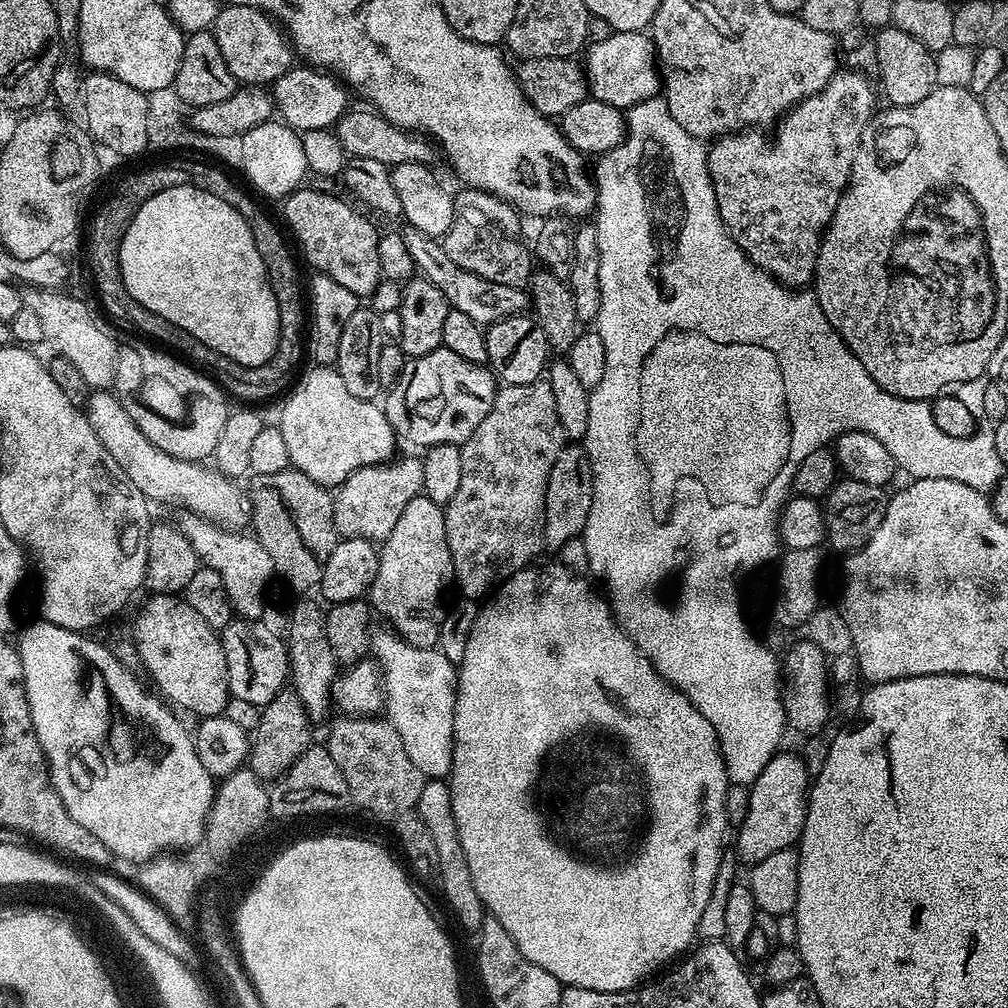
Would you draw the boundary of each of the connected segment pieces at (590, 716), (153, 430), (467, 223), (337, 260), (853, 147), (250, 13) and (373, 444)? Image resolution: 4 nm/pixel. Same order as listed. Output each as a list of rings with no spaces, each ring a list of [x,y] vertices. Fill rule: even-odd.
[[[559,562],[544,564],[541,568],[536,567],[529,566],[509,576],[495,589],[494,595],[487,601],[489,604],[485,608],[483,605],[477,611],[474,630],[470,630],[470,642],[466,642],[466,654],[458,665],[452,731],[452,771],[447,781],[452,795],[454,826],[458,828],[458,842],[462,842],[466,866],[470,866],[474,890],[478,890],[478,898],[484,903],[487,915],[493,916],[502,926],[502,930],[506,930],[506,934],[514,938],[514,946],[522,950],[526,959],[534,962],[534,966],[542,966],[546,974],[554,974],[554,978],[558,978],[561,985],[603,992],[625,992],[628,988],[637,987],[641,982],[647,981],[665,966],[671,965],[677,957],[687,953],[690,945],[697,939],[698,918],[702,918],[702,910],[705,909],[706,902],[710,902],[710,890],[714,890],[714,878],[718,874],[720,860],[726,854],[724,831],[729,831],[730,828],[726,818],[726,790],[730,783],[728,771],[724,765],[724,756],[720,752],[714,726],[710,726],[710,722],[706,722],[706,718],[698,714],[696,707],[673,684],[657,674],[655,666],[640,653],[639,646],[617,622],[611,603],[599,591],[596,593],[584,581],[583,575],[571,572]],[[656,706],[662,712],[676,714],[676,762],[672,760],[670,766],[662,760],[658,762],[656,758],[664,756],[652,754],[656,752],[656,744],[644,744],[644,740],[640,744],[640,738],[634,740],[638,744],[630,746],[630,754],[634,754],[637,762],[648,768],[648,781],[652,784],[650,803],[652,808],[656,808],[656,825],[652,828],[651,834],[648,834],[648,844],[644,844],[643,851],[636,855],[636,864],[628,864],[628,868],[620,868],[620,872],[603,872],[601,868],[588,868],[588,864],[576,864],[576,860],[568,860],[568,856],[564,856],[560,848],[552,848],[552,844],[544,840],[544,832],[540,832],[540,824],[536,824],[536,816],[532,816],[532,804],[528,804],[528,788],[532,785],[532,776],[536,776],[536,760],[544,756],[544,748],[548,748],[548,744],[556,744],[556,740],[564,736],[566,729],[584,728],[584,724],[601,724],[603,728],[616,728],[616,732],[620,732],[620,716],[628,716],[626,712],[656,712]]]
[[[124,342],[116,350],[116,369],[112,388],[118,402],[122,402],[126,414],[130,414],[130,422],[134,422],[134,426],[138,426],[138,430],[142,430],[142,434],[146,434],[146,438],[150,438],[150,442],[158,446],[158,450],[166,450],[166,454],[179,460],[207,461],[214,446],[218,446],[222,426],[226,426],[226,418],[230,411],[229,401],[225,399],[220,404],[208,404],[208,400],[204,400],[204,404],[197,402],[196,408],[192,408],[192,420],[188,420],[184,428],[176,428],[176,424],[164,424],[160,416],[152,416],[148,408],[140,408],[140,400],[136,400],[136,384],[140,384],[140,356],[132,352],[132,342]]]
[[[464,186],[461,189],[454,196],[454,222],[450,222],[450,230],[442,237],[446,254],[450,254],[450,259],[462,266],[462,270],[478,274],[478,278],[502,282],[502,286],[524,288],[532,279],[534,256],[529,245],[527,248],[520,241],[521,213],[480,188]]]
[[[301,186],[289,196],[283,197],[283,223],[292,227],[290,236],[300,243],[299,255],[309,260],[321,276],[334,278],[346,286],[350,294],[361,298],[371,297],[381,282],[378,266],[378,242],[381,229],[376,229],[362,213],[351,208],[335,191],[319,192],[314,186]]]
[[[837,70],[822,91],[789,108],[775,125],[776,140],[767,140],[760,130],[745,130],[729,132],[708,148],[708,169],[724,229],[750,260],[785,287],[804,288],[813,283],[820,241],[848,187],[864,131],[878,108],[878,92],[874,84],[872,89],[871,79],[859,70],[851,71]]]
[[[228,2],[221,7],[214,25],[218,50],[230,66],[237,82],[244,86],[271,86],[294,64],[294,49],[286,39],[279,23],[267,12],[254,6],[238,6]]]
[[[312,366],[309,372],[300,376],[300,381],[292,388],[292,393],[284,400],[280,408],[278,427],[286,442],[286,450],[290,450],[290,465],[296,468],[306,478],[312,478],[323,488],[335,489],[350,474],[371,464],[383,464],[393,459],[398,437],[390,426],[383,407],[379,403],[362,398],[354,398],[342,378],[332,366]]]

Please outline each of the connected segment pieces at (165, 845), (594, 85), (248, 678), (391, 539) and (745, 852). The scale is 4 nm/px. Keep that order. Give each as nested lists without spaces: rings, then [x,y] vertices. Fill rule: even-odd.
[[[37,619],[36,624],[32,624],[24,633],[21,634],[20,640],[18,639],[18,651],[20,653],[20,661],[22,662],[22,674],[24,675],[24,693],[26,694],[26,702],[28,703],[28,709],[30,710],[30,718],[32,719],[32,729],[36,735],[36,741],[42,746],[44,751],[44,758],[48,761],[48,774],[51,779],[52,785],[56,787],[56,793],[58,798],[62,798],[62,802],[66,806],[66,810],[70,814],[70,818],[74,818],[74,822],[78,822],[78,826],[82,826],[82,830],[90,830],[90,834],[94,834],[94,838],[98,838],[98,842],[102,842],[102,846],[106,846],[109,850],[109,853],[113,857],[116,856],[120,860],[133,860],[136,866],[139,866],[144,863],[146,860],[153,860],[158,855],[167,853],[169,850],[180,850],[176,848],[192,848],[195,849],[197,845],[201,843],[204,838],[205,824],[208,818],[208,810],[212,804],[212,800],[215,798],[217,781],[214,777],[208,773],[206,766],[202,766],[202,761],[198,759],[198,754],[196,753],[196,742],[191,731],[188,732],[184,729],[184,724],[175,716],[177,713],[173,711],[171,707],[155,691],[147,692],[142,685],[136,681],[136,676],[134,673],[130,672],[128,669],[124,668],[124,664],[107,648],[104,644],[99,644],[96,640],[91,640],[91,635],[82,633],[82,632],[71,632],[65,628],[59,628],[54,626],[50,622],[45,620]]]
[[[613,32],[610,38],[605,38],[602,42],[589,43],[587,52],[588,57],[582,60],[582,67],[584,75],[588,77],[591,99],[627,110],[661,91],[662,73],[651,35],[644,32]]]
[[[234,618],[219,633],[220,645],[226,654],[226,674],[231,695],[245,702],[265,705],[285,689],[290,680],[288,667],[288,645],[272,628],[267,628],[260,620]]]
[[[426,495],[406,502],[394,522],[394,530],[379,545],[378,574],[366,596],[371,607],[385,616],[393,632],[410,646],[435,648],[446,611],[440,599],[453,579],[450,546],[446,546],[444,509]]]
[[[781,750],[766,762],[762,774],[750,785],[750,810],[739,824],[736,836],[735,855],[745,865],[751,866],[778,854],[778,850],[793,847],[799,841],[804,829],[804,819],[808,813],[806,797],[810,791],[810,773],[803,759],[787,750]]]

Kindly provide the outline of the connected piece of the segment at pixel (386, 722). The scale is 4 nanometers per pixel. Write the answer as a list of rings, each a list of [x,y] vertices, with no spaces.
[[[343,714],[337,717],[328,728],[326,747],[338,770],[342,770],[342,778],[346,778],[351,803],[369,812],[400,839],[409,862],[418,871],[435,873],[438,854],[418,814],[418,794],[422,794],[426,777],[414,762],[410,762],[410,754],[406,754],[406,746],[402,746],[398,730],[394,730],[392,721],[387,718]]]

